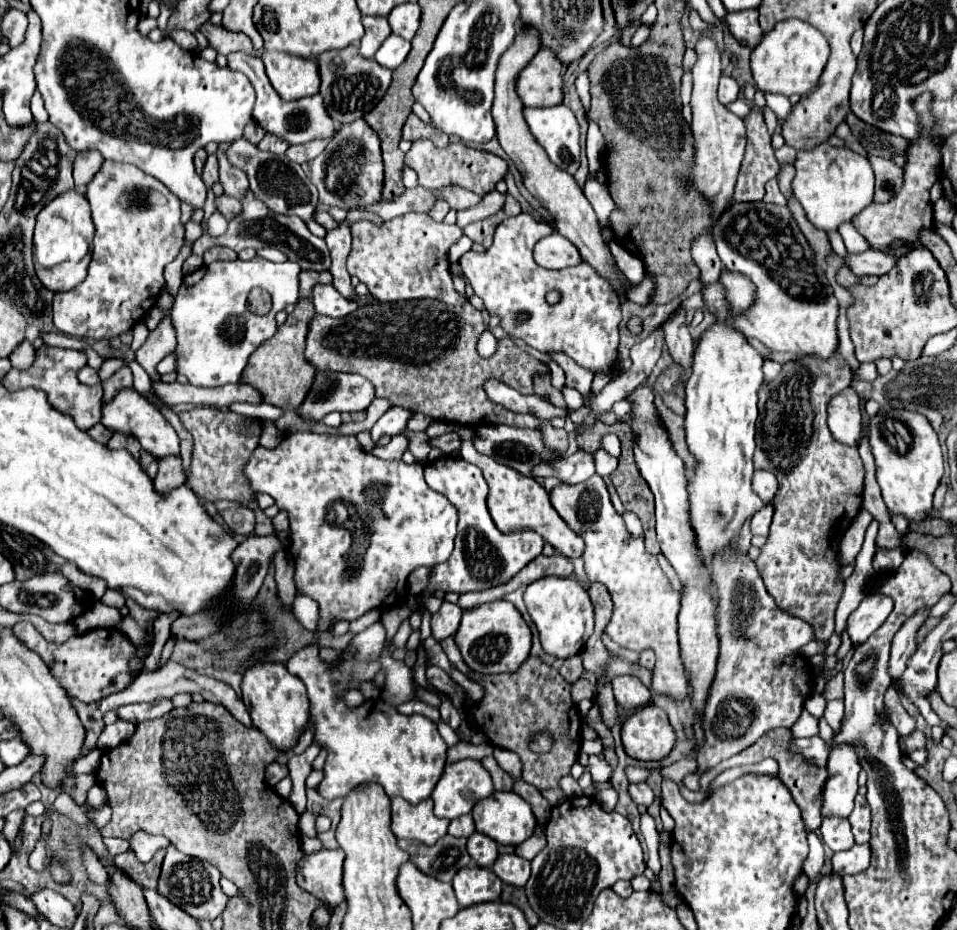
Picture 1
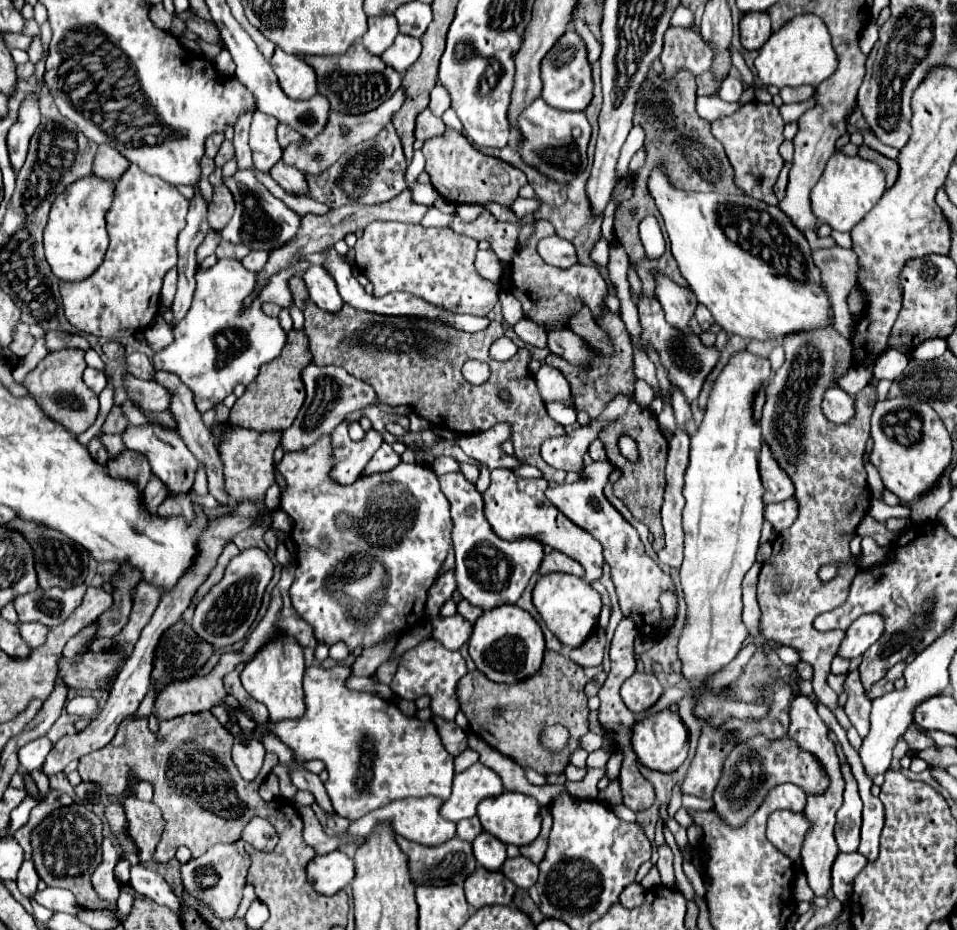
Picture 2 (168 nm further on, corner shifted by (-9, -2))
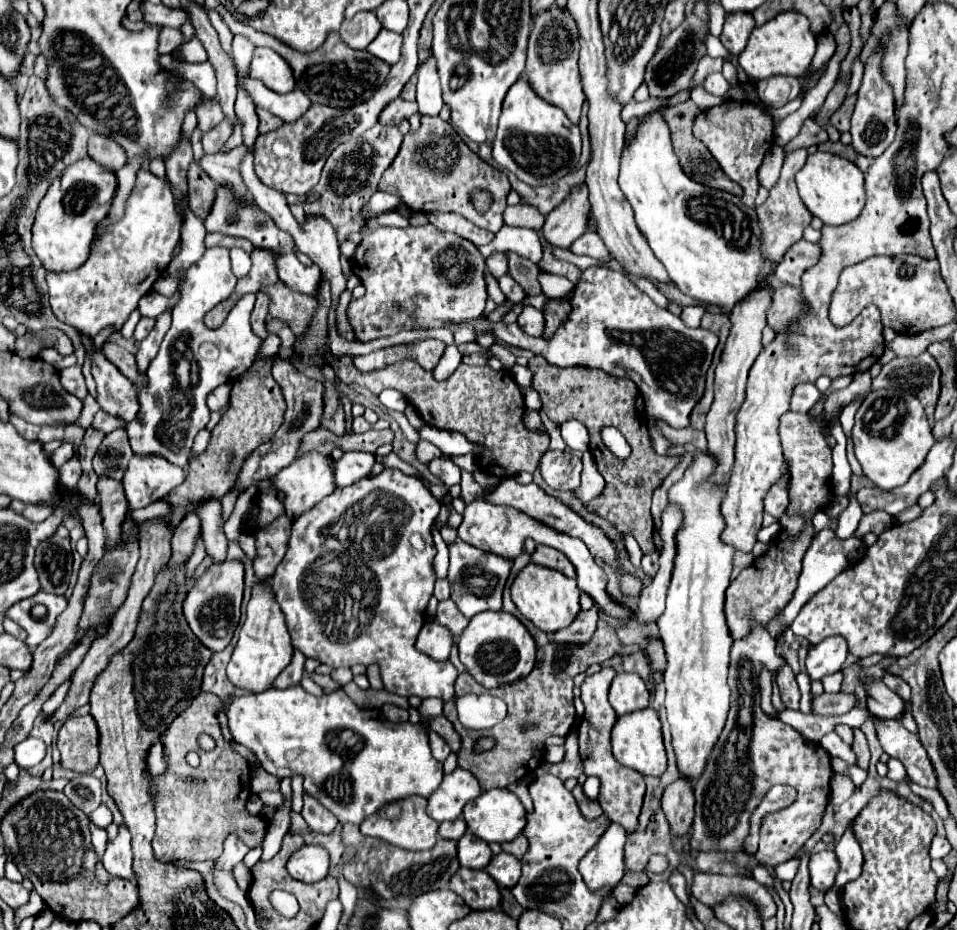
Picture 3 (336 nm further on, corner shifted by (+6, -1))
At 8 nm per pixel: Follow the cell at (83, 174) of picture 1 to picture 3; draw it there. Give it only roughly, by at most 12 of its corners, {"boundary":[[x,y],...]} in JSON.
{"boundary":[[92,134],[88,156],[112,170],[128,162],[124,148]]}

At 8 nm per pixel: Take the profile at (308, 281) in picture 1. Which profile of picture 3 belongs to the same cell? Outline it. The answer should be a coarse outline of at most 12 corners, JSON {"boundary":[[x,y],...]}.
{"boundary":[[258,292],[252,310],[252,330],[266,338],[264,324],[268,314],[268,296]]}

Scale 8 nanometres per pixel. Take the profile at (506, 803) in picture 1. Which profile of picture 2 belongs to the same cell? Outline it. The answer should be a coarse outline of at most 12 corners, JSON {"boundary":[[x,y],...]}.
{"boundary":[[515,791],[487,797],[477,817],[517,847],[541,831],[539,803]]}

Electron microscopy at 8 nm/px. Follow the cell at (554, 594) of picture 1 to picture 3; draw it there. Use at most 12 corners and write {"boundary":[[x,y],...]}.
{"boundary":[[524,566],[512,582],[520,614],[548,634],[580,612],[576,580]]}

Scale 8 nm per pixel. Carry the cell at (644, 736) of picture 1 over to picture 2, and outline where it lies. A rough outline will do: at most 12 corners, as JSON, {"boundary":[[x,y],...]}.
{"boundary":[[669,709],[635,723],[631,745],[645,767],[675,771],[687,727]]}

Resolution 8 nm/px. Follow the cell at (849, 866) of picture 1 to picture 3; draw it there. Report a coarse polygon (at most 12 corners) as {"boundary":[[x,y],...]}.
{"boundary":[[834,852],[812,854],[810,884],[826,892],[834,884]]}

